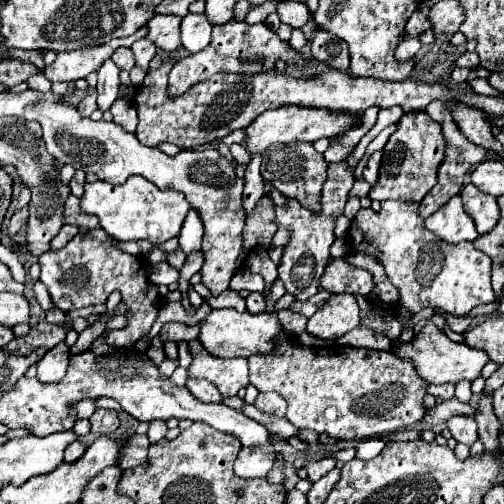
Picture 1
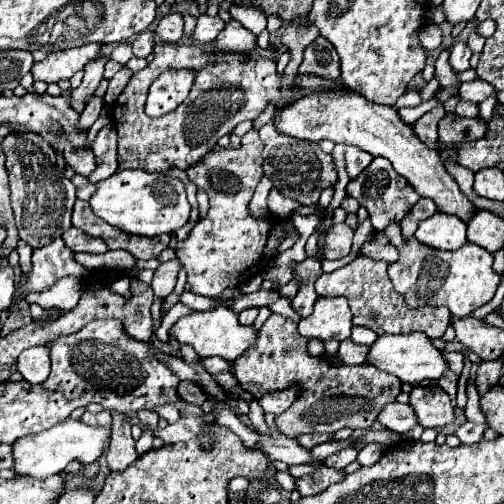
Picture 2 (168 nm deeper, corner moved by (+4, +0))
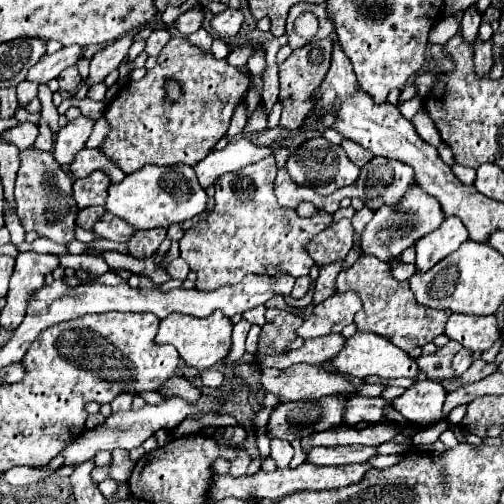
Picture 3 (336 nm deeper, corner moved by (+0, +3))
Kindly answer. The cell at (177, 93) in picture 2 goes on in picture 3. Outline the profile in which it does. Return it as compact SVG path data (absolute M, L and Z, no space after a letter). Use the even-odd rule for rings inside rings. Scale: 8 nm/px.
M166 79L166 99L174 103L180 97L182 97L182 87L174 79Z

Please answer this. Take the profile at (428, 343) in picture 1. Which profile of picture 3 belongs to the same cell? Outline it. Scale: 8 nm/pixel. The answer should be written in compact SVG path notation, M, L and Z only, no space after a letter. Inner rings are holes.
M358 331L354 337L346 341L346 347L328 363L324 363L326 369L336 369L342 373L350 373L356 377L368 377L368 375L380 375L384 379L394 379L394 377L408 377L416 379L420 373L418 367L418 357L410 357L406 351L396 347L390 339L384 335L376 335L370 331Z

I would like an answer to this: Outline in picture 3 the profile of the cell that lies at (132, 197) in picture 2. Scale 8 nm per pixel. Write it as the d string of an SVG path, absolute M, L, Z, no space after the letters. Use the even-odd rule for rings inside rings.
M144 165L142 169L126 175L124 181L110 185L104 207L134 229L168 229L172 223L182 223L202 213L206 209L206 191L200 187L192 167Z

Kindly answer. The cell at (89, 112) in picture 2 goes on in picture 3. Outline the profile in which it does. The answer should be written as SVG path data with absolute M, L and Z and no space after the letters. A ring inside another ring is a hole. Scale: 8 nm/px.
M80 115L74 121L68 121L66 127L62 127L56 135L56 145L54 145L54 157L62 167L70 165L74 161L74 155L84 147L86 139L92 133L94 119L88 115Z

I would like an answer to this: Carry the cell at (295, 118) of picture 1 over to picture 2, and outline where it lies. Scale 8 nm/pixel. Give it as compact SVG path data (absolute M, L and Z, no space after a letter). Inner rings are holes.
M344 88L322 94L308 94L308 98L298 98L294 104L288 104L272 120L280 134L308 142L332 140L336 144L352 144L372 156L382 156L390 160L394 170L400 176L404 176L422 198L434 200L438 210L444 214L454 214L464 222L468 222L472 214L476 214L476 206L458 188L456 180L446 172L438 152L418 140L412 126L400 120L398 110L394 106L366 102L362 94Z

